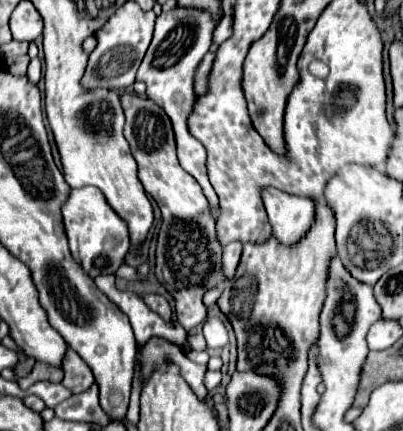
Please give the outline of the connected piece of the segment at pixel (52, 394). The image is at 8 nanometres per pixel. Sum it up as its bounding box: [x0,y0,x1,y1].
[27,381,72,408]

